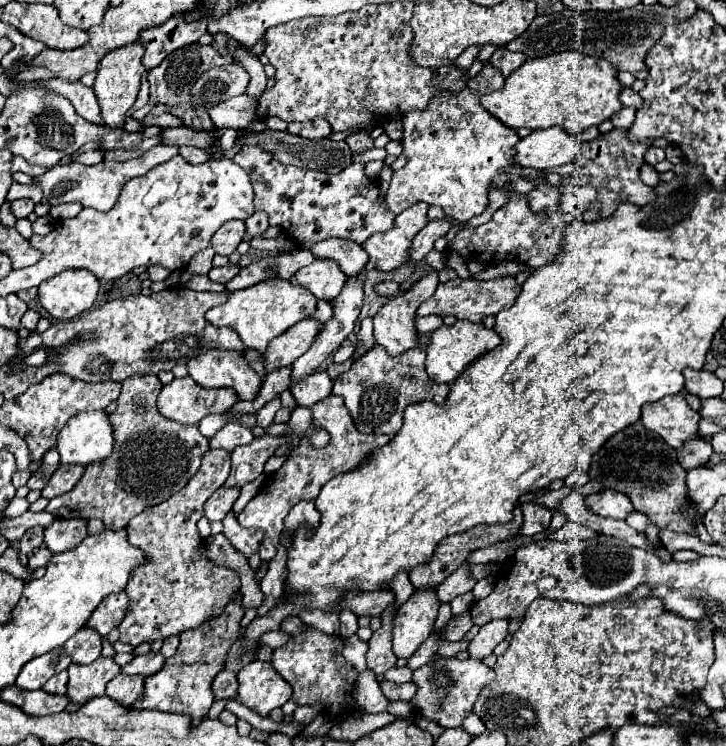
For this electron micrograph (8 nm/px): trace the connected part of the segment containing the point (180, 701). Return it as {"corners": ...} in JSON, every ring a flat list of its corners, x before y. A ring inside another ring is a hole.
{"corners":[[237,591,231,597,231,601,225,605,225,611,221,611,221,615,205,621,195,631,179,635,181,643,177,655,169,657,165,661,165,667,161,667,157,675,145,677,145,693,143,699,133,705,135,709,161,709,169,713,183,713,183,715,191,715,191,719,197,719,197,723,201,721,201,717,207,715,209,707,215,701,211,693,211,683,215,675,223,669,227,649,239,637,239,623,245,615,245,607,241,599,243,595,241,591]]}

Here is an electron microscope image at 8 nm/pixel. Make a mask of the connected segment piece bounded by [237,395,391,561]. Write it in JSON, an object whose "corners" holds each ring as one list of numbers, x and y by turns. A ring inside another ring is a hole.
{"corners":[[329,395,327,399,319,401,311,409,311,413,313,413,315,423,329,431,331,443,327,447,323,447,321,451,317,451,309,443,301,441,293,449,289,459,281,465,281,469,273,473,273,477,275,477,273,483,269,483,261,493,257,493,257,497,251,499,245,505,245,509,237,515,237,521,243,527,257,527,257,529,261,529,265,533,263,541,261,541,261,547,259,547,259,555,261,555,263,561,271,561,275,557,277,541,279,541,279,535,283,531,283,519,287,517,287,513,291,511,291,507,297,501,301,501,301,499,315,499,319,495,321,487,329,479,333,479,339,473,347,473,347,471,355,469,375,447,383,447,391,439,389,435,365,435,365,433,359,433,357,427,353,425,353,421,351,421,351,415,349,415,343,399,337,397,337,395],[279,477,281,477,281,483,275,485]]}

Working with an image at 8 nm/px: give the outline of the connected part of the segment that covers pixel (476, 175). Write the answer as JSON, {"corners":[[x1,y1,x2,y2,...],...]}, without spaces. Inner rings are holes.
{"corners":[[485,63,483,71,477,73,465,91,461,91,459,95,451,95,451,93,441,93,435,95,425,111,411,111,407,115,403,115,403,155,407,157,407,163,403,169,393,173,389,191,385,195,385,205,391,213,399,215,403,209,407,209,409,205,417,203,417,201,425,201,427,205,437,205,441,207,453,221,465,223,475,215,481,215,487,205,489,205,489,191,493,187,493,179,497,175,507,175,507,167,513,167,513,145,519,141,519,135,515,129,501,125,499,119,495,119,493,115,489,115,489,111,485,111,481,107,481,95,485,93,493,93,497,91,501,85,505,83,503,75,493,69,493,65]]}

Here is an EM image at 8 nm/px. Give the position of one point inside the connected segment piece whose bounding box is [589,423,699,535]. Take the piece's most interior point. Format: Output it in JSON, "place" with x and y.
{"place":[636,462]}

